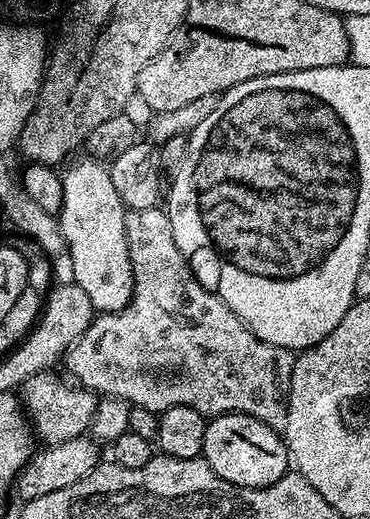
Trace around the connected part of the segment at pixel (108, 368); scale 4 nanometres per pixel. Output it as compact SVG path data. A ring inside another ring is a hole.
M164 207L148 208L147 210L126 211L125 225L127 226L127 246L129 257L133 267L133 298L129 305L118 312L102 312L94 315L92 324L79 339L70 346L63 357L63 365L70 372L68 375L80 387L92 390L102 397L115 396L118 400L124 400L126 404L134 408L146 408L155 413L162 413L171 406L191 406L191 410L199 410L207 418L222 416L228 412L242 412L248 416L259 418L267 426L278 430L284 429L287 422L287 406L289 405L289 391L291 390L291 374L293 373L294 353L288 348L277 348L268 344L249 329L243 321L235 315L227 305L217 297L216 292L207 291L195 278L189 261L175 246L175 234L171 234L171 222L168 211Z

